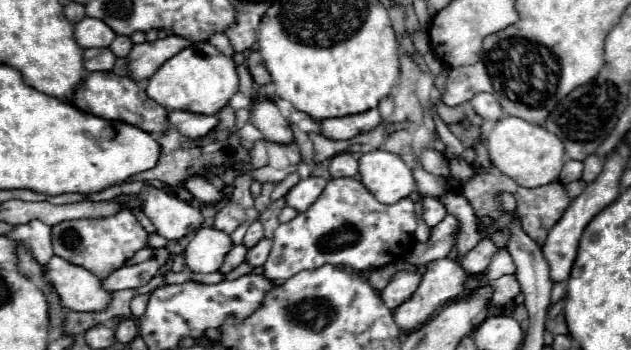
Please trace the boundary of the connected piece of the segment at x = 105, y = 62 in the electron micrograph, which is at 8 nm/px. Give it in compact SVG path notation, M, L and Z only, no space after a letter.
M87 48L83 52L83 66L89 72L109 72L115 64L113 52L109 48Z

